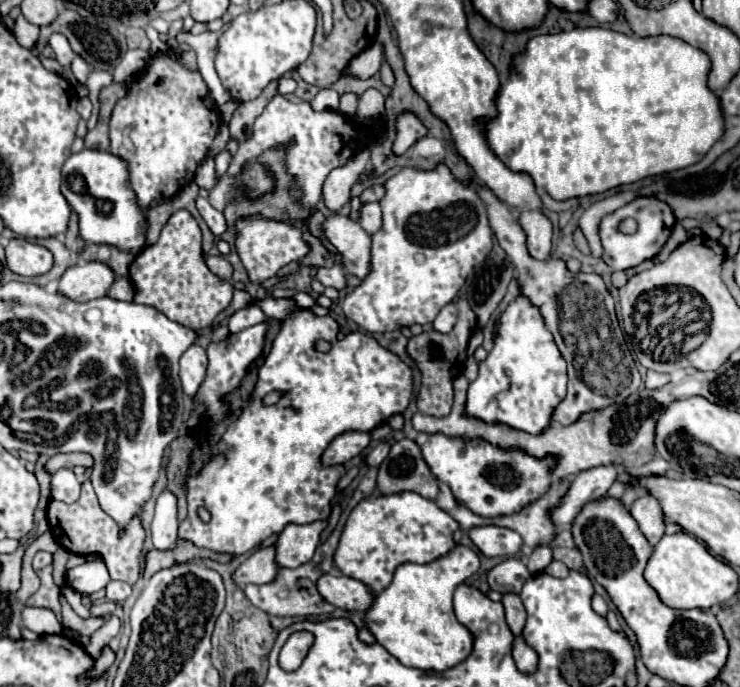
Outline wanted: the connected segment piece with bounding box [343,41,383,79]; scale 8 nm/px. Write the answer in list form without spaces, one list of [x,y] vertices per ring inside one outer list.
[[[373,43],[371,47],[367,47],[365,51],[361,51],[343,71],[345,75],[351,74],[351,77],[357,79],[371,79],[379,67],[381,67],[381,59],[383,59],[383,47],[381,43]]]

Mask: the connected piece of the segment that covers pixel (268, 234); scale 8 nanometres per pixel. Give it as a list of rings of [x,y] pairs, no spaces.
[[[239,219],[235,245],[237,245],[237,255],[241,257],[249,273],[249,279],[255,283],[263,283],[265,279],[275,277],[281,267],[305,257],[309,251],[309,247],[303,243],[301,231],[283,223],[269,221],[269,219]]]

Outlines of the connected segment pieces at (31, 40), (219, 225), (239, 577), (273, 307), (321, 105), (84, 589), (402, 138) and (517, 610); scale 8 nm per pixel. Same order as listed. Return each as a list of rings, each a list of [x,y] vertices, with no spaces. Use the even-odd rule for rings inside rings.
[[[19,15],[19,19],[15,21],[15,27],[13,27],[13,35],[15,35],[15,39],[19,41],[21,47],[33,49],[35,41],[39,37],[39,27],[33,25],[33,23],[29,23],[29,21],[25,21],[25,17]]]
[[[199,197],[199,199],[197,199],[197,209],[199,209],[199,215],[201,215],[203,221],[209,225],[209,229],[213,231],[215,237],[221,237],[221,235],[227,231],[227,219],[225,219],[223,211],[213,209],[211,203],[209,203],[205,197]]]
[[[275,545],[257,549],[249,559],[245,559],[239,569],[235,571],[233,579],[237,585],[249,583],[271,583],[279,571],[275,561]]]
[[[269,297],[265,301],[257,301],[255,305],[259,305],[263,309],[263,313],[271,319],[281,319],[285,317],[285,313],[289,313],[289,309],[297,309],[297,305],[289,299],[275,299],[275,297]]]
[[[321,89],[311,101],[313,109],[319,111],[336,111],[339,107],[339,95],[333,89]]]
[[[85,561],[73,569],[67,569],[67,585],[77,593],[95,593],[103,589],[111,581],[105,563],[101,561]]]
[[[403,113],[397,119],[397,139],[393,143],[393,153],[403,155],[419,137],[425,135],[425,125],[413,117],[413,113]]]
[[[505,593],[501,599],[505,607],[505,617],[509,627],[523,627],[525,625],[525,607],[521,605],[521,599],[517,593]]]

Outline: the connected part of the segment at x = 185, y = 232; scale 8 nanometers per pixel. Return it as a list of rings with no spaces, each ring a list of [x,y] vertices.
[[[175,211],[155,245],[143,247],[129,267],[129,279],[135,289],[135,303],[151,305],[171,321],[193,331],[205,329],[213,319],[225,311],[233,299],[233,285],[209,271],[201,251],[201,229],[189,211]]]

